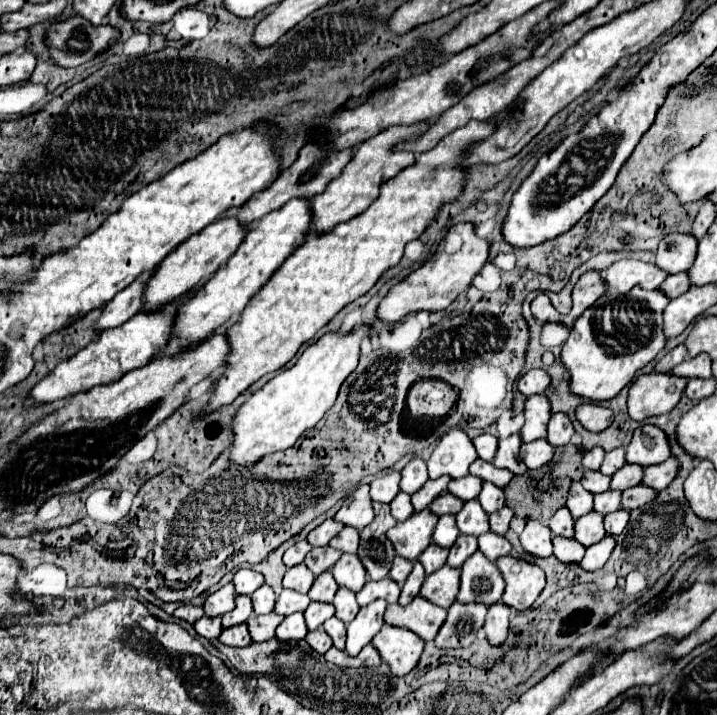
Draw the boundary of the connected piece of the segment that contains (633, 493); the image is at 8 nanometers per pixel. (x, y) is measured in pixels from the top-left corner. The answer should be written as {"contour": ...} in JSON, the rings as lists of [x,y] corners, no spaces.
{"contour":[[[638,483],[634,487],[628,487],[628,489],[622,491],[622,509],[634,511],[634,509],[650,503],[656,495],[658,495],[658,491],[654,491],[652,487],[648,487],[644,483]]]}

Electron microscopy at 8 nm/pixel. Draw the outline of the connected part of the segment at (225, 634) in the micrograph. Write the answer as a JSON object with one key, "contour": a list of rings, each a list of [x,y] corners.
{"contour":[[[240,623],[240,625],[234,625],[234,627],[224,629],[218,639],[220,639],[224,645],[230,645],[230,647],[246,647],[246,645],[252,643],[246,623]]]}

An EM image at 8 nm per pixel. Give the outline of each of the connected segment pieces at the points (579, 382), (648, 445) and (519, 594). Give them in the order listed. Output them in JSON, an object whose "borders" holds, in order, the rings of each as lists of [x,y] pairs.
{"borders":[[[[640,285],[626,295],[604,293],[590,309],[576,319],[562,349],[562,363],[572,379],[572,393],[604,401],[616,397],[632,383],[636,371],[650,363],[666,345],[662,315],[670,297],[662,289],[646,291]]],[[[642,425],[634,431],[632,441],[626,447],[626,461],[642,467],[666,461],[672,455],[668,435],[658,425]]],[[[510,555],[500,557],[496,565],[506,581],[506,591],[502,595],[502,601],[518,611],[530,609],[540,591],[544,589],[546,573],[536,563]]]]}

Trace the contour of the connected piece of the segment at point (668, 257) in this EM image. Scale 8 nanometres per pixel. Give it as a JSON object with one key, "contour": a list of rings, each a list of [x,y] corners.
{"contour":[[[670,233],[660,241],[656,251],[656,265],[668,273],[686,271],[692,267],[698,251],[698,239],[690,233]]]}

